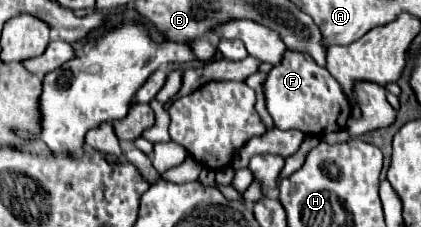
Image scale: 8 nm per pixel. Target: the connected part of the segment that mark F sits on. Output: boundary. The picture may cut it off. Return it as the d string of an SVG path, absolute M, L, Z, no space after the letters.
M286 50L282 62L268 72L266 84L262 86L266 88L266 110L280 130L300 130L306 136L324 136L326 132L342 130L342 114L346 128L346 122L352 114L352 106L346 96L342 100L338 82L326 68L318 66L304 52L294 54L294 50Z

